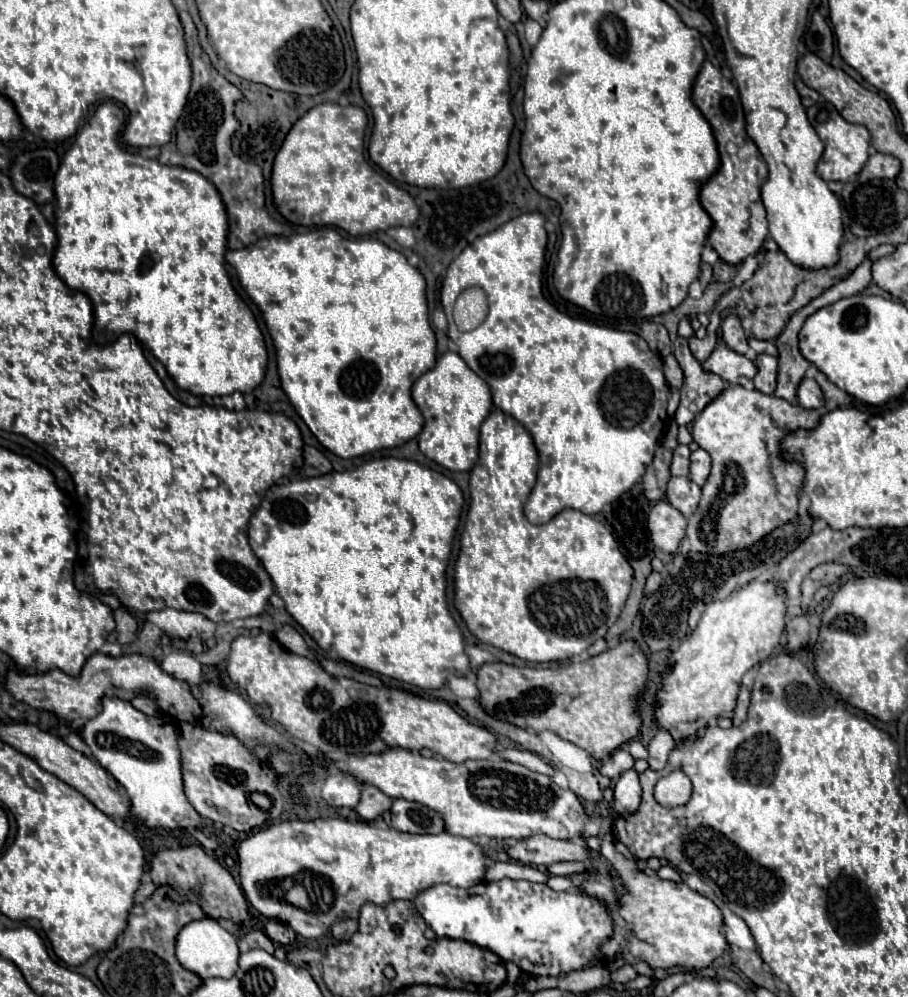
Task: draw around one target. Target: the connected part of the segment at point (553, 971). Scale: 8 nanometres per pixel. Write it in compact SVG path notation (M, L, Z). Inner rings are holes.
M500 880L480 882L472 888L454 888L448 884L422 890L414 904L426 924L440 938L468 940L496 952L502 960L514 962L522 972L532 976L558 976L570 970L582 970L582 966L594 958L598 946L612 934L612 920L604 904L586 894L554 892L546 884L534 884L526 880Z

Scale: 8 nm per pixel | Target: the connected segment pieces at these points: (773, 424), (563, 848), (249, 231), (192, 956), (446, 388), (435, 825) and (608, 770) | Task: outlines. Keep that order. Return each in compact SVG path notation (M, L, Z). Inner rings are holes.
M820 371L815 376L816 382L822 388L824 394L824 406L816 410L806 410L802 406L784 402L776 396L766 396L760 394L758 390L746 390L742 386L732 386L726 388L714 402L710 402L698 418L692 422L692 438L694 442L704 448L710 458L712 458L712 472L702 486L702 498L698 502L696 512L692 518L688 518L686 526L686 538L692 544L692 552L706 552L710 556L720 556L720 554L730 554L732 550L748 548L756 544L760 538L768 536L772 530L784 526L784 522L796 520L798 512L798 492L802 484L802 466L798 464L784 464L780 460L780 438L786 436L788 432L796 428L814 428L820 420L830 410L836 410L838 406L854 406L858 410L868 410L862 402L854 400L850 394L840 390L836 384L832 384L828 378Z
M544 834L532 838L522 838L514 842L508 850L508 856L526 866L550 866L560 860L586 860L588 850L570 840L554 840Z
M178 12L178 16L184 26L186 52L192 64L192 88L188 94L186 108L174 126L174 136L162 148L158 162L200 172L218 188L228 212L228 250L246 248L252 242L258 242L260 238L268 238L270 234L290 236L292 228L288 224L280 224L272 220L272 216L266 210L264 192L262 192L262 170L256 164L240 160L230 150L230 136L238 128L238 120L234 116L234 102L242 98L242 92L234 84L230 84L224 76L220 76L216 68L210 64L208 56L202 52L198 44L196 28L188 12Z
M212 918L194 920L188 926L184 926L180 930L180 934L176 936L176 958L178 958L178 962L186 970L200 976L202 980L214 978L214 976L230 978L238 970L238 954L240 952L238 952L236 938Z
M444 352L436 360L434 368L424 372L414 382L412 398L424 416L424 428L418 436L424 456L448 470L470 470L478 460L480 424L492 406L488 384L476 372L472 372L456 352Z
M408 800L392 802L392 828L412 834L440 834L444 832L444 822L434 810Z
M618 748L610 754L610 758L606 762L602 762L600 774L604 774L610 780L618 780L622 772L632 770L632 768L634 768L634 758L628 754L626 748Z

